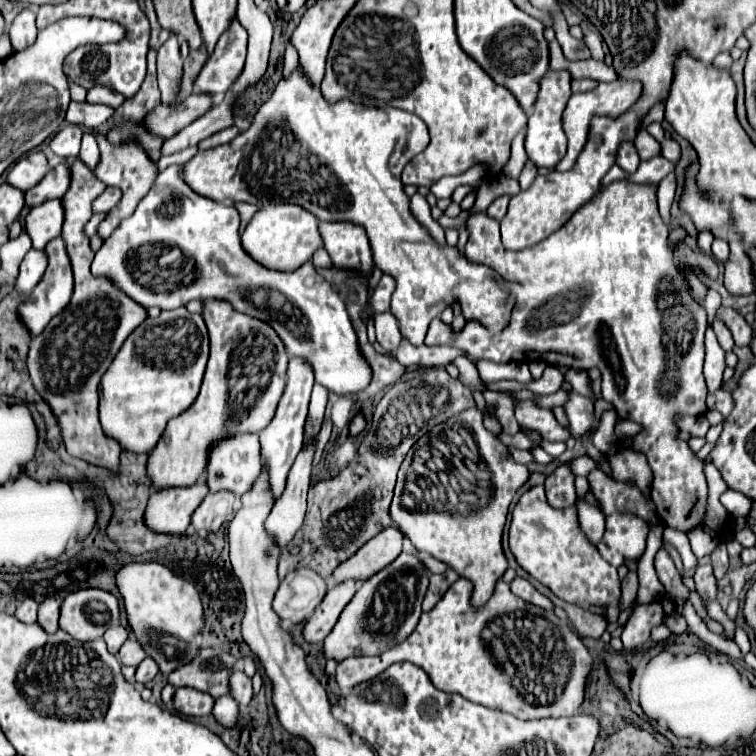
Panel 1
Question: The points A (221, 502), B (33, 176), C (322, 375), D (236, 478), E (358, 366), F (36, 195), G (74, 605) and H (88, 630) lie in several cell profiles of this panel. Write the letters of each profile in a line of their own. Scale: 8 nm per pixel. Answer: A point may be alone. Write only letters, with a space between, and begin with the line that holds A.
A
B
C E
D
F
G H

